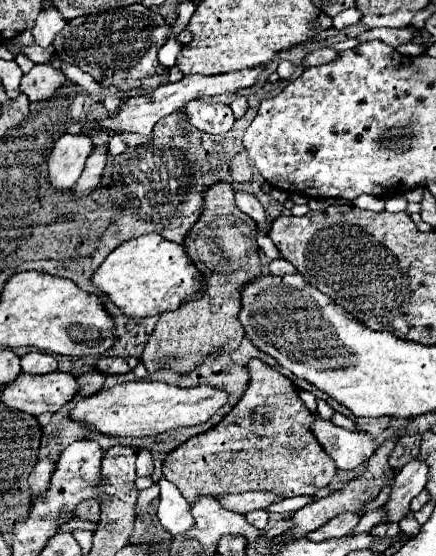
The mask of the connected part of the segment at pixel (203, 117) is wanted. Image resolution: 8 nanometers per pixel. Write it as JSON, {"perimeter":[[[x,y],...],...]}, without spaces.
{"perimeter":[[[191,100],[185,106],[185,112],[189,116],[189,122],[203,132],[209,134],[225,134],[231,130],[235,118],[233,110],[227,104],[213,104],[213,102],[199,102]]]}

